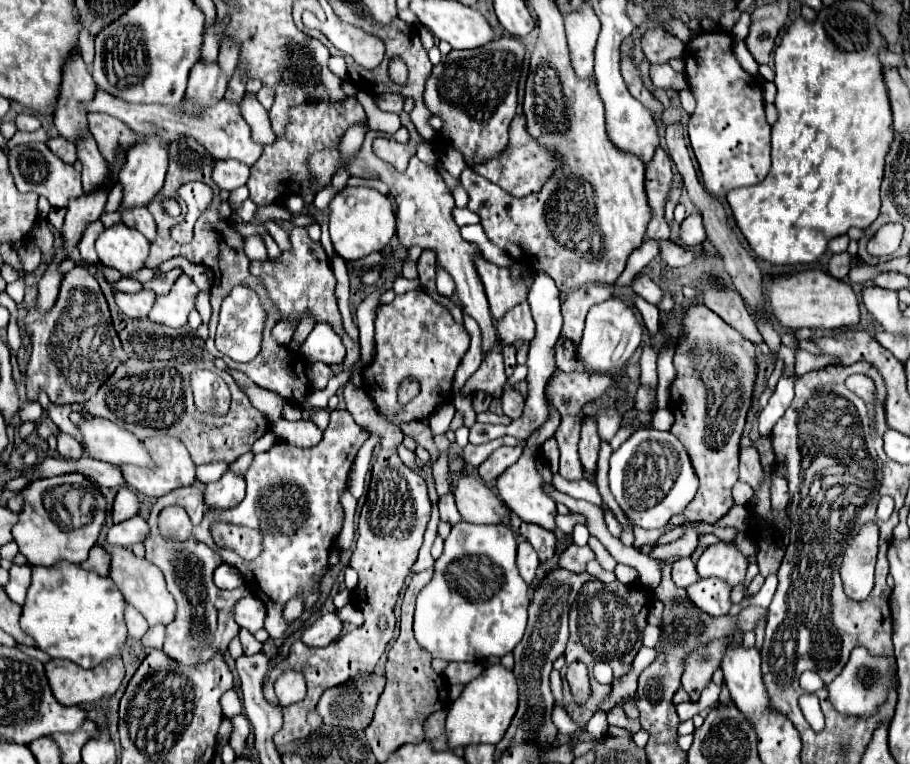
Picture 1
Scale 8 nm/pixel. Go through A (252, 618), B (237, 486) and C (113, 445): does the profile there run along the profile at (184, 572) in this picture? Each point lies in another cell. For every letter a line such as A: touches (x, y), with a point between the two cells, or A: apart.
A: touches (233, 609)
B: touches (203, 497)
C: apart

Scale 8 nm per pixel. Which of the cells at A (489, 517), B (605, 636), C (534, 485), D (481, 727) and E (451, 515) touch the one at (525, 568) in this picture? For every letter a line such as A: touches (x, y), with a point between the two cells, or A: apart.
A: apart
B: apart
C: apart
D: apart
E: apart

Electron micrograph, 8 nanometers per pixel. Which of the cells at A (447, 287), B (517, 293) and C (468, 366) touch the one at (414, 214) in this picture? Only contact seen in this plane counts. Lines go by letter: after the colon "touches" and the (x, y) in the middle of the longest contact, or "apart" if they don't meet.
A: touches (450, 275)
B: touches (483, 285)
C: touches (479, 328)

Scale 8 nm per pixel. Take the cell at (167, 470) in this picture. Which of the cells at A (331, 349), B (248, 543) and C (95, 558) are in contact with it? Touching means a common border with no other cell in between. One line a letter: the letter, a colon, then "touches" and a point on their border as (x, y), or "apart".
A: apart
B: apart
C: apart

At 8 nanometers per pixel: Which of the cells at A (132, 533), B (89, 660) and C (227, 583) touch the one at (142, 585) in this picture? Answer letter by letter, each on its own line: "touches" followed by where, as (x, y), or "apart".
A: touches (117, 545)
B: touches (118, 589)
C: apart

